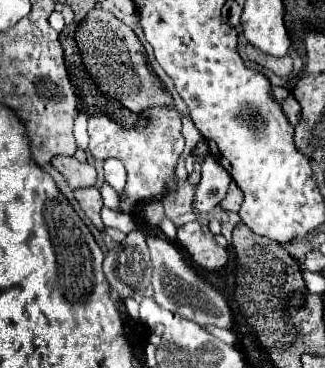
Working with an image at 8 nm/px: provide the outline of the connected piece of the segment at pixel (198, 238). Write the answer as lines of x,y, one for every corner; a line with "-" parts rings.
189,221
177,231
177,243
191,255
191,259
207,271
217,271
227,265
227,251
217,245
215,237
199,221

